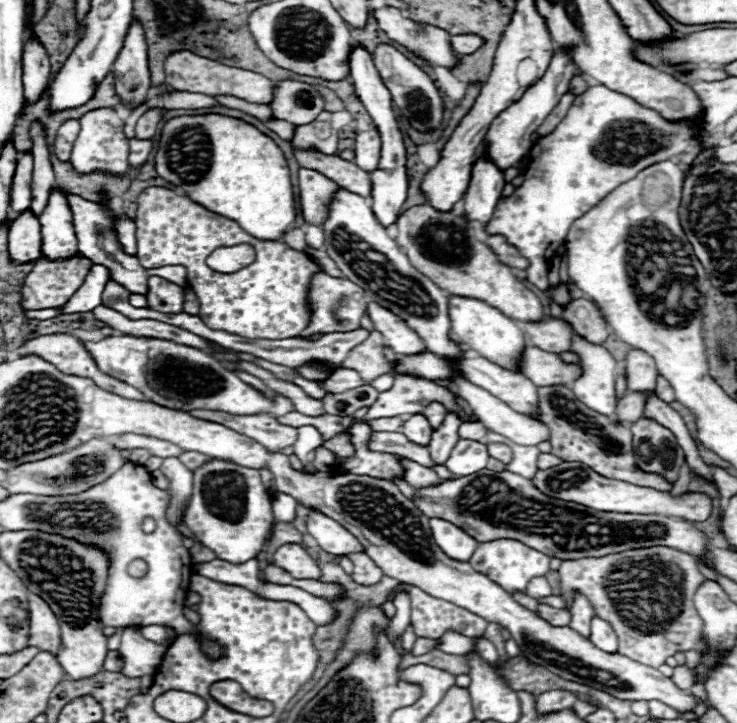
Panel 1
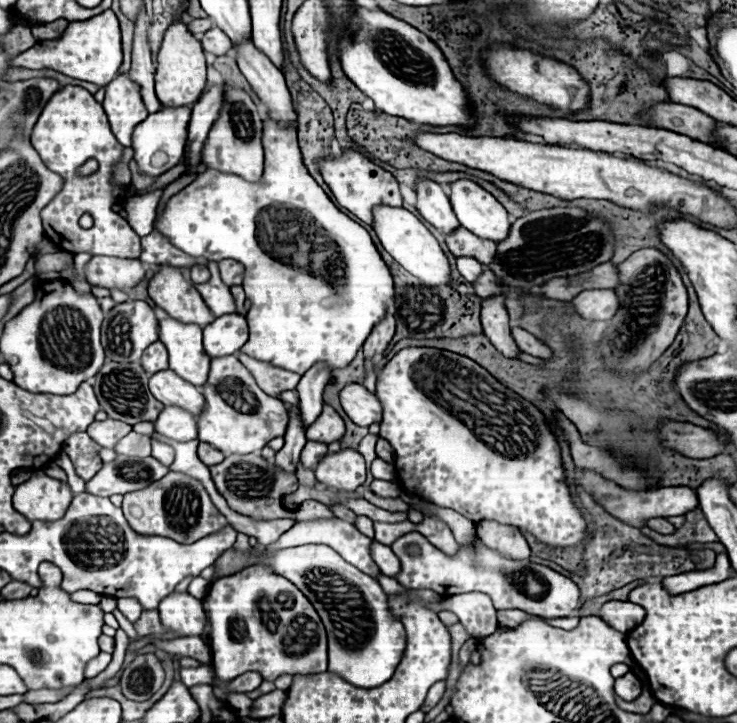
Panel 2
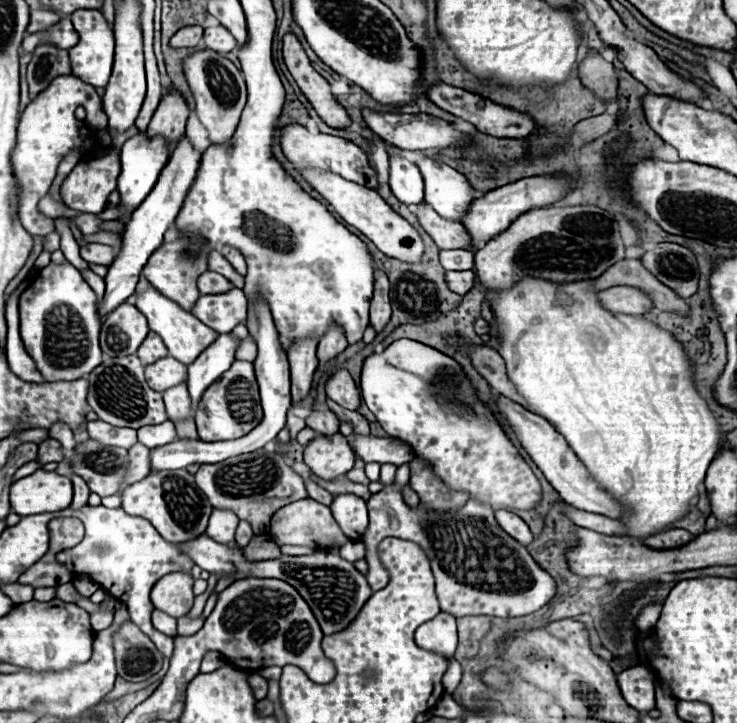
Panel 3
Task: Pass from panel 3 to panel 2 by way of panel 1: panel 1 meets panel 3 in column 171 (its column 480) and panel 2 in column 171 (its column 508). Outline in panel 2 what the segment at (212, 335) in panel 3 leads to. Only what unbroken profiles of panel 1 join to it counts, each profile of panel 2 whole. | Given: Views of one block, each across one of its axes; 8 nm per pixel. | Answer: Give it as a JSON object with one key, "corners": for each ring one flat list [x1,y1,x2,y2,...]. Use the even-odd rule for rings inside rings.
{"corners":[[158,306,154,313,160,323,160,342,170,354,170,370,194,386,204,386,210,372,210,356,202,348,202,328,182,324]]}

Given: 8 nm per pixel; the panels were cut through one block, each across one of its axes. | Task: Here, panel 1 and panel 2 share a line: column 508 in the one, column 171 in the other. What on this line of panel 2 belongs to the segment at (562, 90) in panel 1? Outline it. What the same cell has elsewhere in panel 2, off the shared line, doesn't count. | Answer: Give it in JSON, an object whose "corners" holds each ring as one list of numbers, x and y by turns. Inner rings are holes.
{"corners":[[160,106,158,112,148,114,148,118,134,128,132,148,134,148,134,158,142,172,146,172,150,176,160,176,180,162,180,158,184,154,186,138,188,138,190,114,192,114,190,106,172,106,172,108]]}

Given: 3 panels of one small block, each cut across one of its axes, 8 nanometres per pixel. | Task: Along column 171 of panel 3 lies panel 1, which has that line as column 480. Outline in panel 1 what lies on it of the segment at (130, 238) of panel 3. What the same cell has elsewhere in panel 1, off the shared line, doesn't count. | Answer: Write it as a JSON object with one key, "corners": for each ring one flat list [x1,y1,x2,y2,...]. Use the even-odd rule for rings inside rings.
{"corners":[[480,156,472,166,472,180,468,192,464,194,464,210,468,220,478,220,486,226,494,214,504,184,504,174,490,164,490,160]]}

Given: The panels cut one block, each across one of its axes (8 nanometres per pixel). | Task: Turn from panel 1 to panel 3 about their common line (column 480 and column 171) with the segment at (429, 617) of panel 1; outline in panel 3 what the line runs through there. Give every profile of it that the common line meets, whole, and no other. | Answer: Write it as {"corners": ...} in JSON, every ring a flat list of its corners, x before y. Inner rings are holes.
{"corners":[[154,610,152,612,152,624,156,630,160,630,162,634,168,634,168,636,176,636,176,620,166,616,164,612,158,612]]}

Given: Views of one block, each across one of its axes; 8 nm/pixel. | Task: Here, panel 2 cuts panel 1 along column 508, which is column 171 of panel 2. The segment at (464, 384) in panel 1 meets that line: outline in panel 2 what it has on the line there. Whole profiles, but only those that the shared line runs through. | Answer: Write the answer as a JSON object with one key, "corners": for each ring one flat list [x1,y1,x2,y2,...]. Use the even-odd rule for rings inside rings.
{"corners":[[164,408,154,422,154,430,170,440,176,442,186,442,198,438,196,432,196,420,182,408]]}

